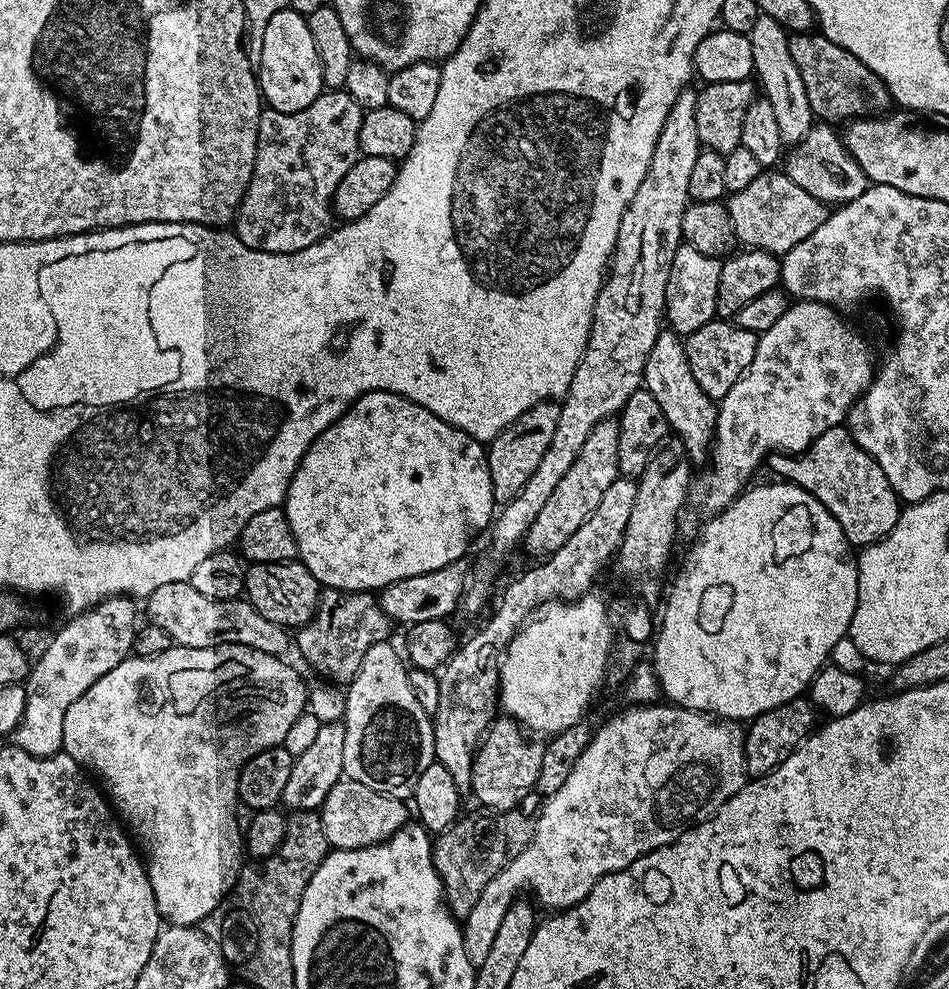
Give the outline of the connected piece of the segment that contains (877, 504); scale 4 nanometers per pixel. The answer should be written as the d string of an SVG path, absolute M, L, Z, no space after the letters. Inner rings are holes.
M841 426L826 430L805 452L785 454L773 452L766 461L767 467L777 472L784 482L797 484L806 490L842 526L849 545L867 546L886 538L900 517L902 501L890 486L886 474L882 474L882 466L874 462L862 446L852 437L847 427Z

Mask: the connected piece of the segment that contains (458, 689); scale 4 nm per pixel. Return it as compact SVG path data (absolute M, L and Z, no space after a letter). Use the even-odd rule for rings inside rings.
M618 478L610 482L594 514L590 514L590 518L586 518L574 534L570 534L558 551L533 563L536 564L533 568L526 569L517 580L510 581L492 617L465 644L463 641L444 664L438 676L438 710L432 716L435 763L446 766L462 790L471 789L472 759L476 757L476 749L492 721L498 716L500 662L508 651L509 642L538 606L551 600L571 602L593 591L595 584L592 583L599 578L600 571L607 564L609 567L620 551L620 543L626 534L626 522L630 522L630 513L634 511L634 498L638 498L636 485L637 481L632 478Z

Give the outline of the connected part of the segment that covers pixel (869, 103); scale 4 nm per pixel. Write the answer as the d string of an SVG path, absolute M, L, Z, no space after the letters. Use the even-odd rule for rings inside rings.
M809 30L789 35L790 54L802 74L806 86L806 98L810 98L810 110L820 122L851 122L857 118L871 118L893 107L894 101L888 92L888 85L870 66L866 66L850 50L830 42L819 31Z

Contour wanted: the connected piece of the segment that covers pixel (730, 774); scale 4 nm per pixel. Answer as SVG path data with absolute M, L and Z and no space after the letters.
M664 702L643 706L628 706L623 710L625 712L618 713L613 720L606 721L601 728L597 727L593 731L592 741L588 743L586 750L582 750L582 758L578 758L574 770L570 770L570 778L566 778L566 782L562 782L562 787L543 801L536 818L534 838L528 843L526 850L522 850L522 854L518 854L518 858L514 858L514 862L510 862L506 866L506 870L502 870L502 874L498 874L498 878L493 878L486 885L486 890L482 890L482 898L478 898L474 910L470 910L470 914L462 921L466 958L470 958L472 965L480 964L487 958L490 945L498 934L498 926L502 926L502 918L506 918L506 912L510 910L510 906L521 894L533 892L533 894L528 894L534 897L535 903L541 909L543 909L542 907L552 908L548 910L572 908L578 902L582 902L582 898L586 898L586 894L590 894L590 890L594 890L596 883L606 874L614 874L618 870L630 866L635 860L646 855L647 852L653 852L662 846L673 844L682 833L688 831L690 826L695 826L700 821L707 820L709 816L715 816L716 811L730 797L738 794L738 790L742 790L742 786L749 779L746 754L744 753L745 729L737 721L721 720L709 716L706 712L695 712L689 708L677 708Z

